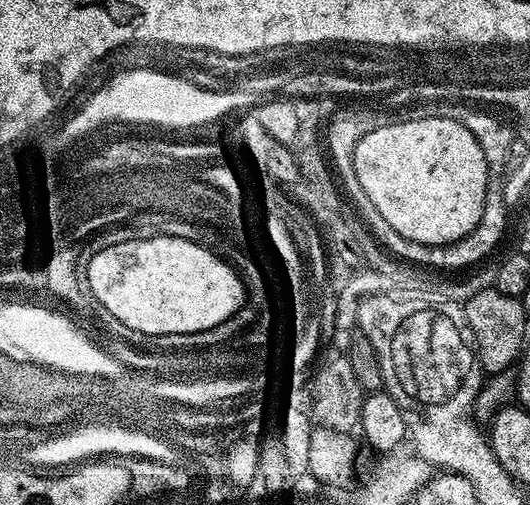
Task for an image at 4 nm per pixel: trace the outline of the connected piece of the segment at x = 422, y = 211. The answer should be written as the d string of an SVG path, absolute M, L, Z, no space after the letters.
M426 117L420 121L412 121L409 118L402 118L402 121L391 122L380 129L372 130L371 133L360 138L359 144L355 147L354 169L359 176L360 184L368 194L368 198L375 204L376 209L384 216L385 221L402 234L403 238L411 240L414 244L453 244L456 240L462 240L477 226L482 217L482 211L486 205L486 183L488 182L488 166L484 158L484 150L480 150L480 142L469 130L462 125L461 119Z

